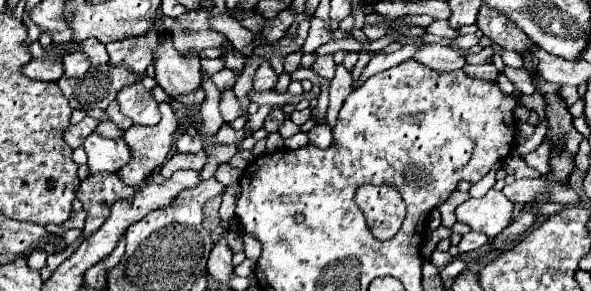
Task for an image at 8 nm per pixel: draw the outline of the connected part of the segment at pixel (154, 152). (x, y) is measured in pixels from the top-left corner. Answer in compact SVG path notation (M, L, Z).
M169 102L159 104L159 114L161 114L159 124L155 126L133 124L123 134L123 140L131 150L131 160L117 174L125 184L139 186L155 172L155 168L159 168L165 162L171 150L173 134L177 130L177 118Z

